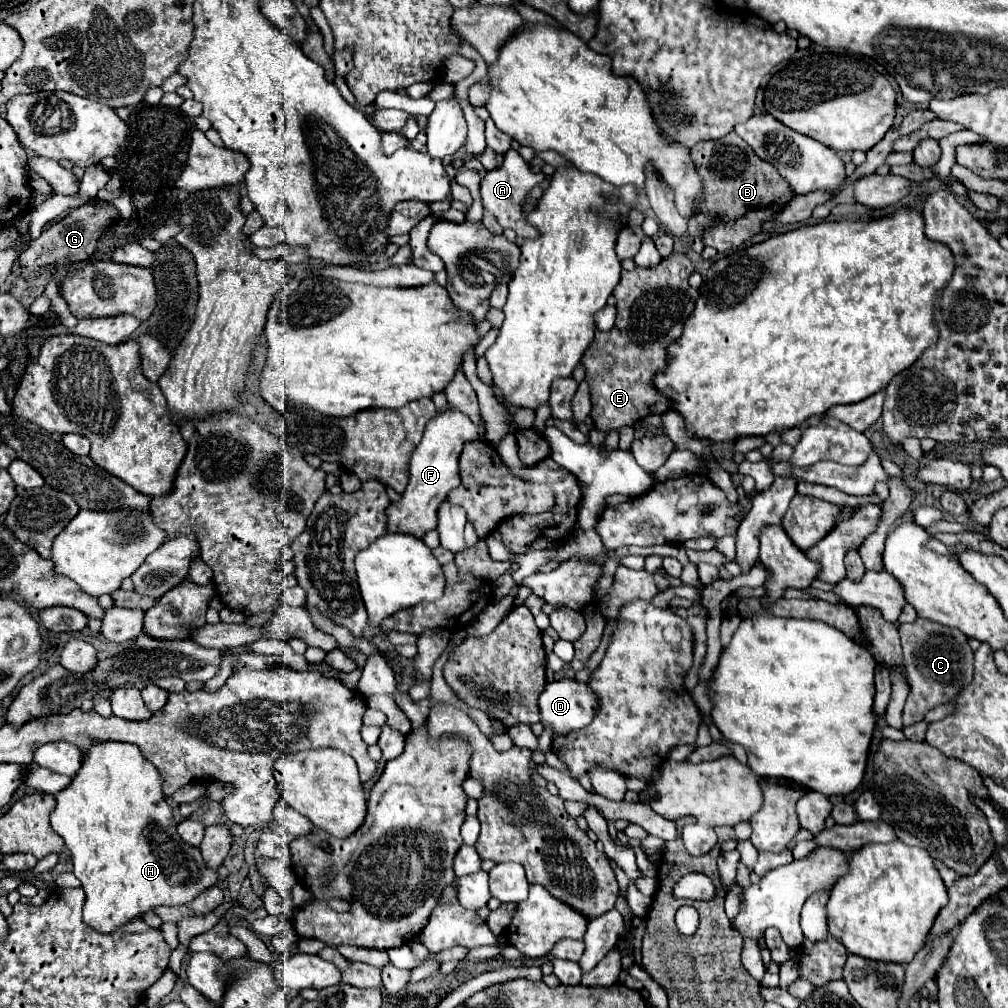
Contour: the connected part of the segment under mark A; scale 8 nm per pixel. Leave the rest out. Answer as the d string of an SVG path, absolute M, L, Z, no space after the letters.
M508 150L504 154L504 164L496 170L490 170L486 172L486 176L482 178L480 182L480 198L482 198L482 206L486 212L490 212L498 224L502 228L512 228L520 238L534 238L536 232L534 228L526 222L524 218L524 212L522 212L522 204L524 204L524 198L526 194L544 180L544 174L542 172L532 172L528 162L516 152L516 150Z

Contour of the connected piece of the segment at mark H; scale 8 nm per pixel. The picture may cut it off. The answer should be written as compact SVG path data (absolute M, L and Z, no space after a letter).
M94 742L90 744L88 750L82 750L82 766L80 770L72 776L72 782L60 790L56 796L56 806L50 814L50 824L54 828L54 832L58 832L66 844L66 848L70 850L72 856L72 864L74 864L74 876L82 882L82 888L86 892L86 904L84 904L84 920L86 924L90 924L94 930L98 932L114 932L118 930L122 924L126 924L128 920L140 916L146 910L152 910L154 906L180 906L190 902L194 896L198 896L198 892L210 888L216 884L218 874L214 870L208 870L202 864L202 856L200 850L194 846L186 846L186 842L182 842L182 838L176 834L176 822L172 818L172 808L168 806L164 794L162 794L162 776L158 772L158 768L154 768L154 764L150 764L138 746L134 744L126 744L126 742Z

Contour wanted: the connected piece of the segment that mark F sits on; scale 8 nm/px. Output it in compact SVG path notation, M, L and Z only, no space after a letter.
M454 406L438 410L438 414L426 424L420 444L410 456L410 478L404 494L398 502L392 502L386 510L390 518L390 532L406 532L416 538L424 536L428 530L438 526L438 508L446 500L448 492L460 486L460 468L458 458L462 446L472 440L480 440L480 434L486 430L486 422L472 422L464 412Z

